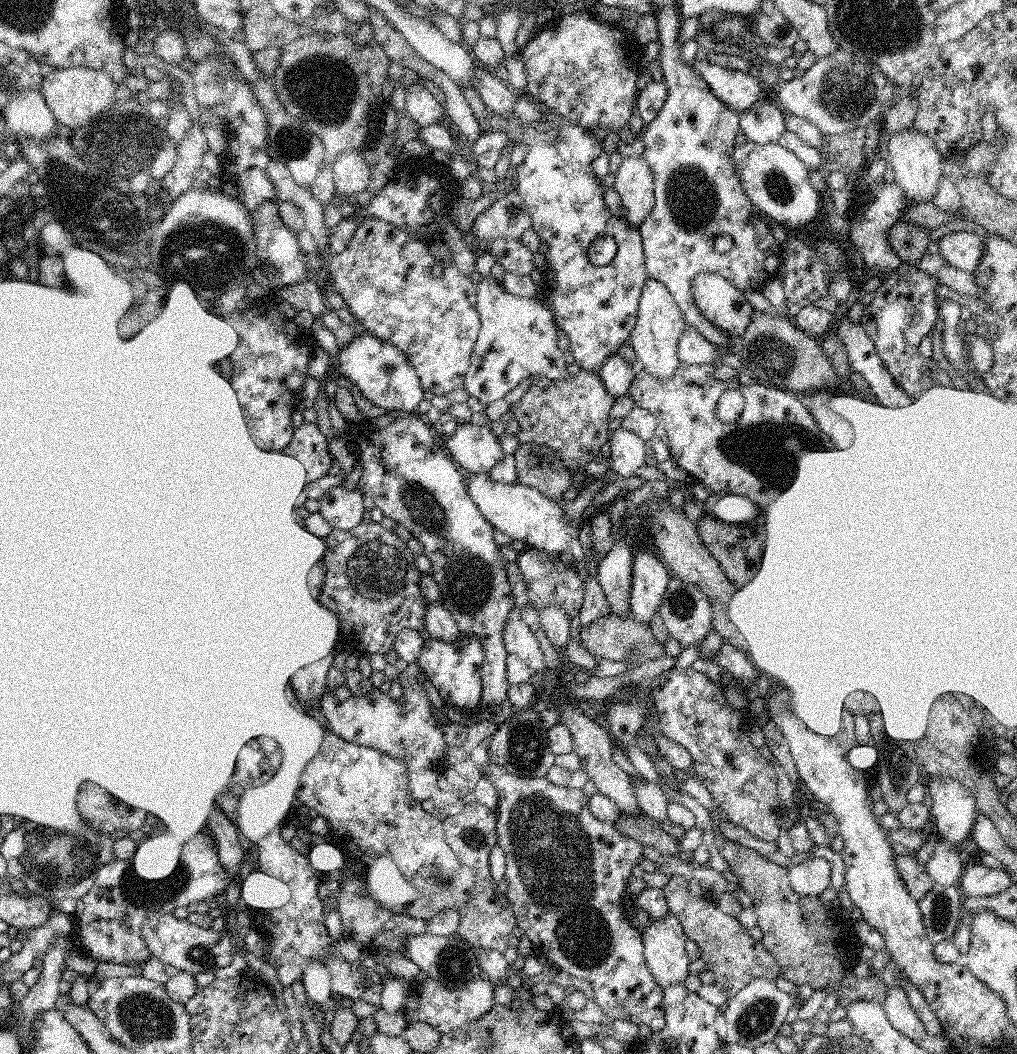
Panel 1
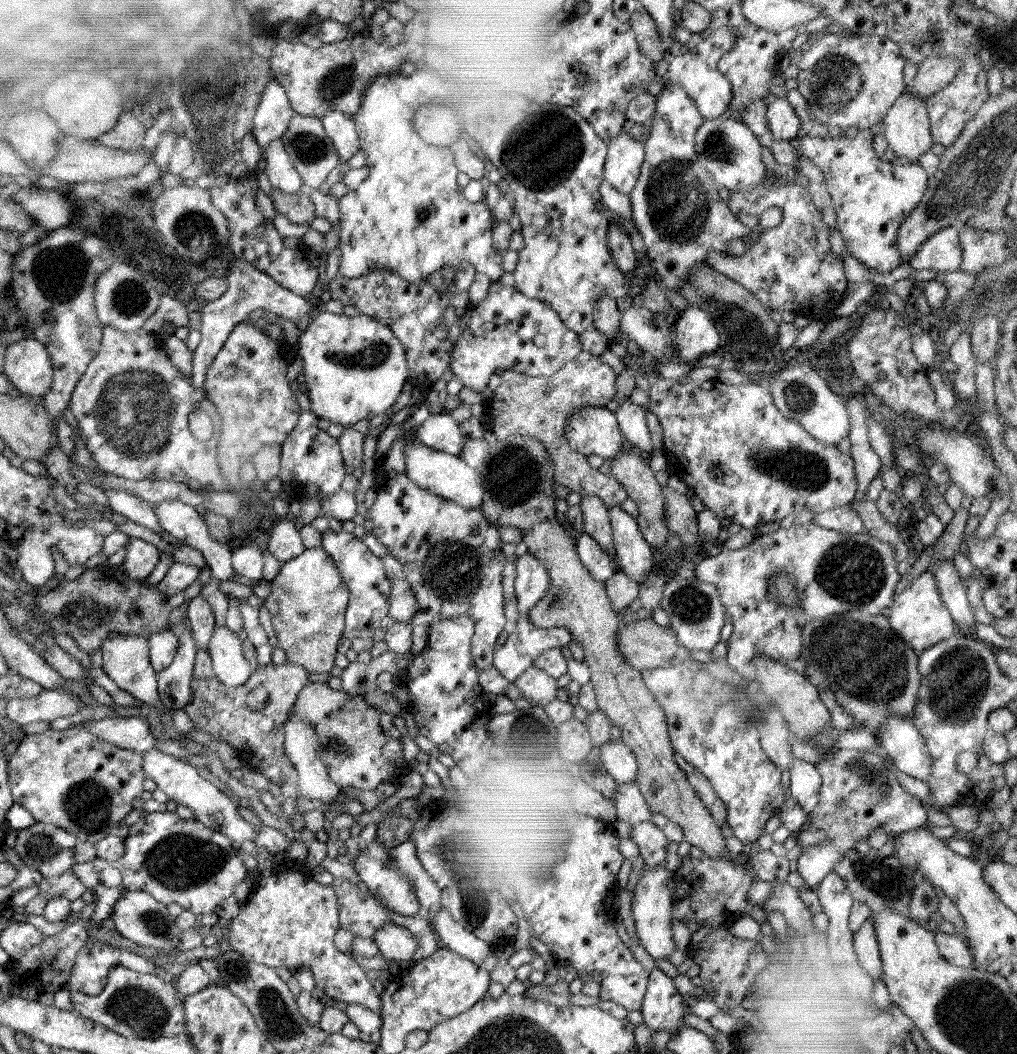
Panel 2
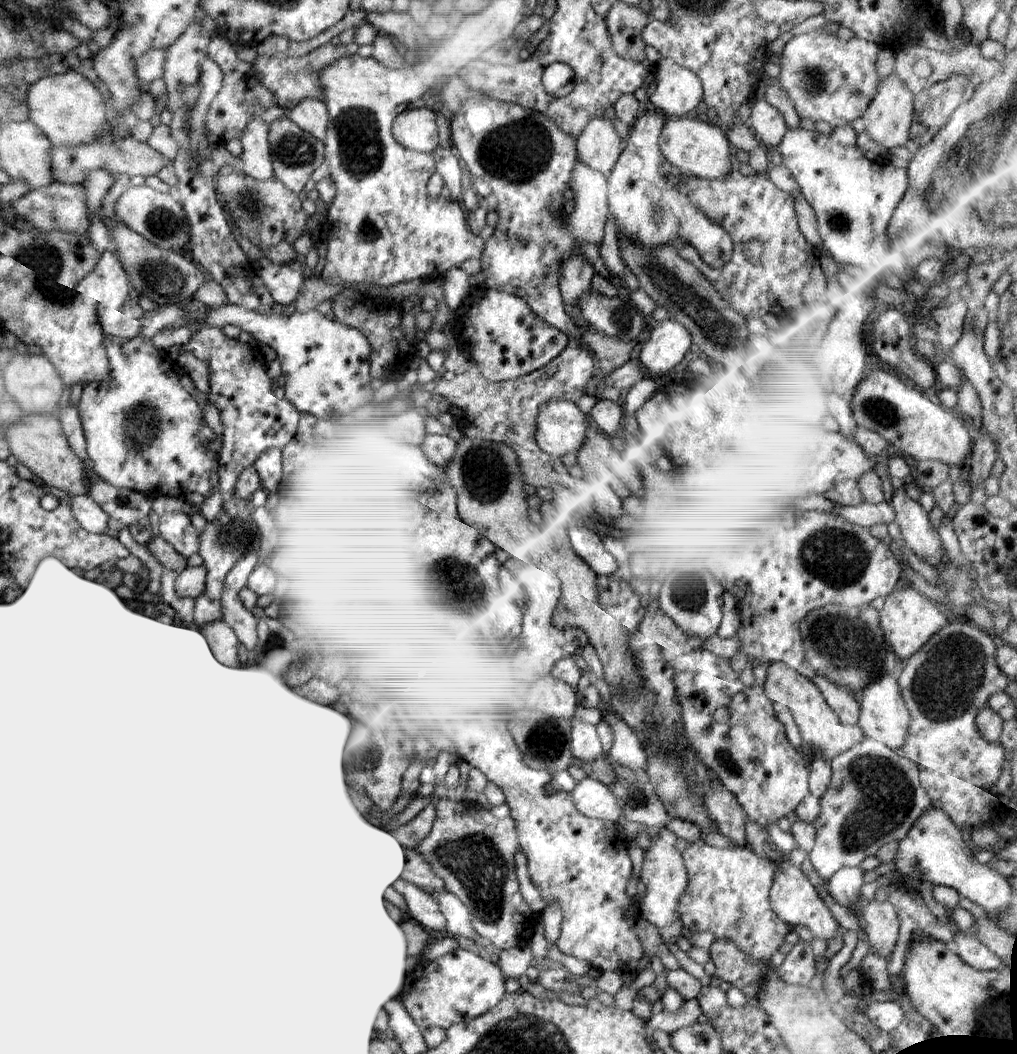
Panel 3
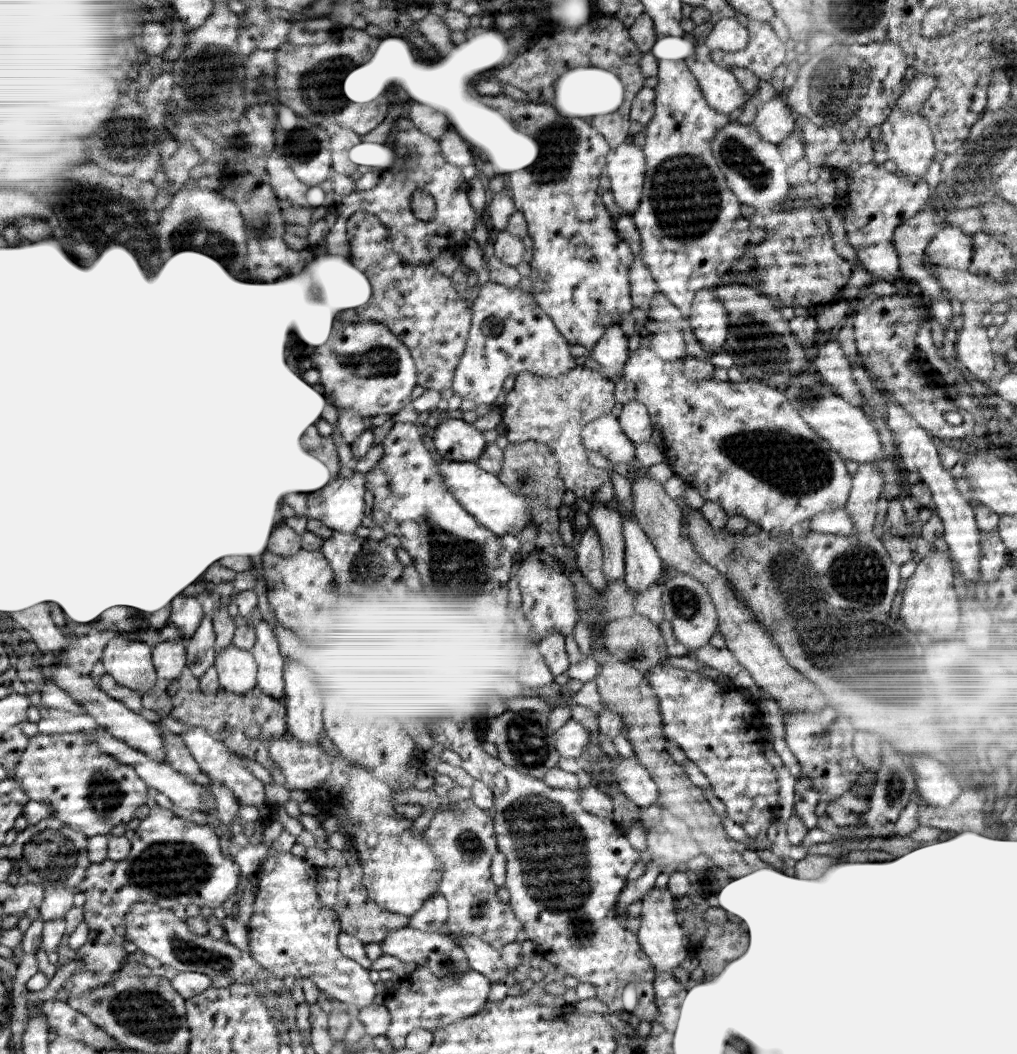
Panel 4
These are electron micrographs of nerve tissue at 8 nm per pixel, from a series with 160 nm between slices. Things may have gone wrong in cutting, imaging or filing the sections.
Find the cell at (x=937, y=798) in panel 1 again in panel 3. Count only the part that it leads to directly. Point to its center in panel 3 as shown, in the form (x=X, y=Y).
(x=884, y=717)

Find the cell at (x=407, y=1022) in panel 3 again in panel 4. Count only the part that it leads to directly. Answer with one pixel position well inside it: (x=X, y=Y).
(x=292, y=933)

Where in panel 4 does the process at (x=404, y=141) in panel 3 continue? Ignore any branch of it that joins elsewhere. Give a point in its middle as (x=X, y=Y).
(x=428, y=114)

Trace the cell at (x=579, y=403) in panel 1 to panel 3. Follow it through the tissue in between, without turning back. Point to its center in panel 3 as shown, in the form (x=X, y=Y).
(x=505, y=412)

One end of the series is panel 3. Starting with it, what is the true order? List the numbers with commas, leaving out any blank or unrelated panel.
3, 2, 4, 1

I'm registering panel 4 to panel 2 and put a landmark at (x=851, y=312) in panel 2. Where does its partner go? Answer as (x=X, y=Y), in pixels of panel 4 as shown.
(x=851, y=312)

